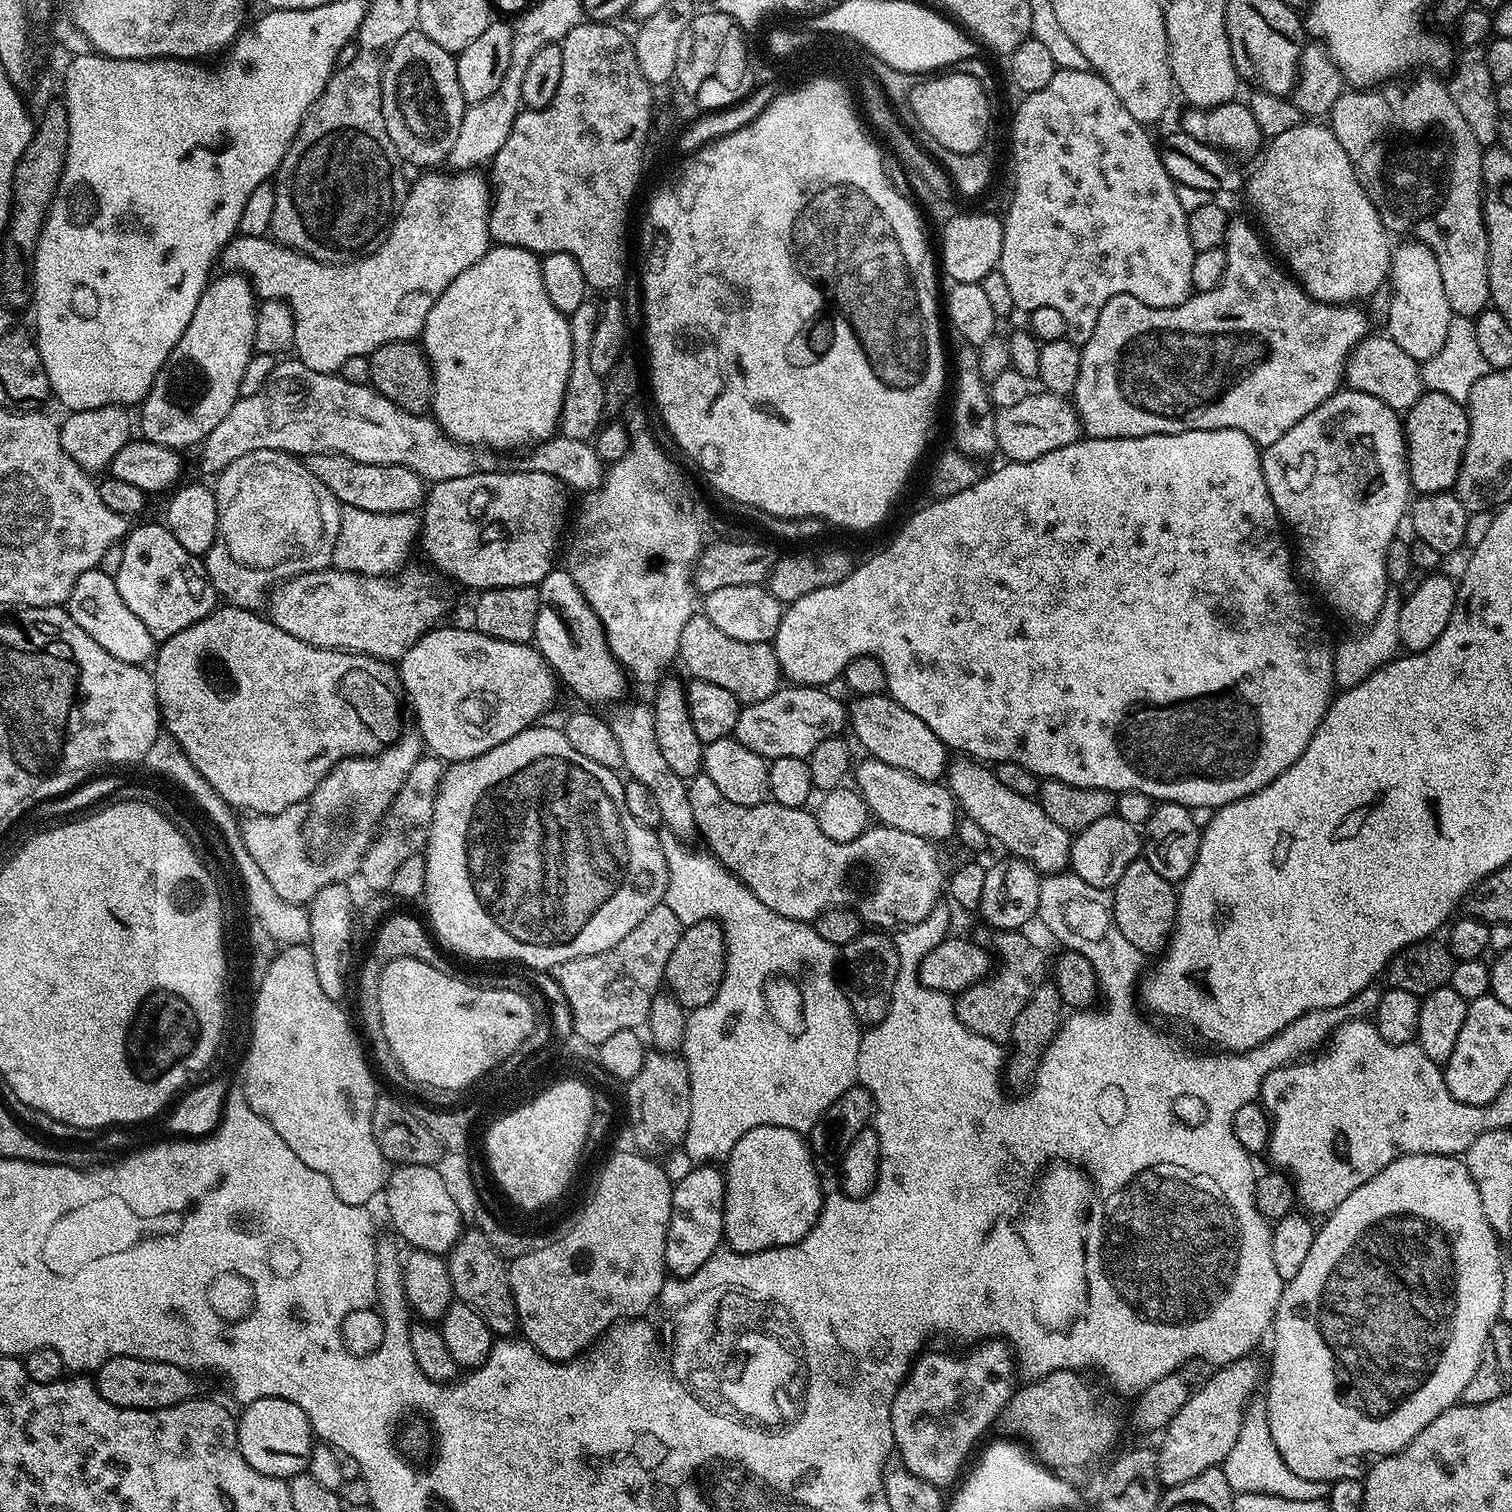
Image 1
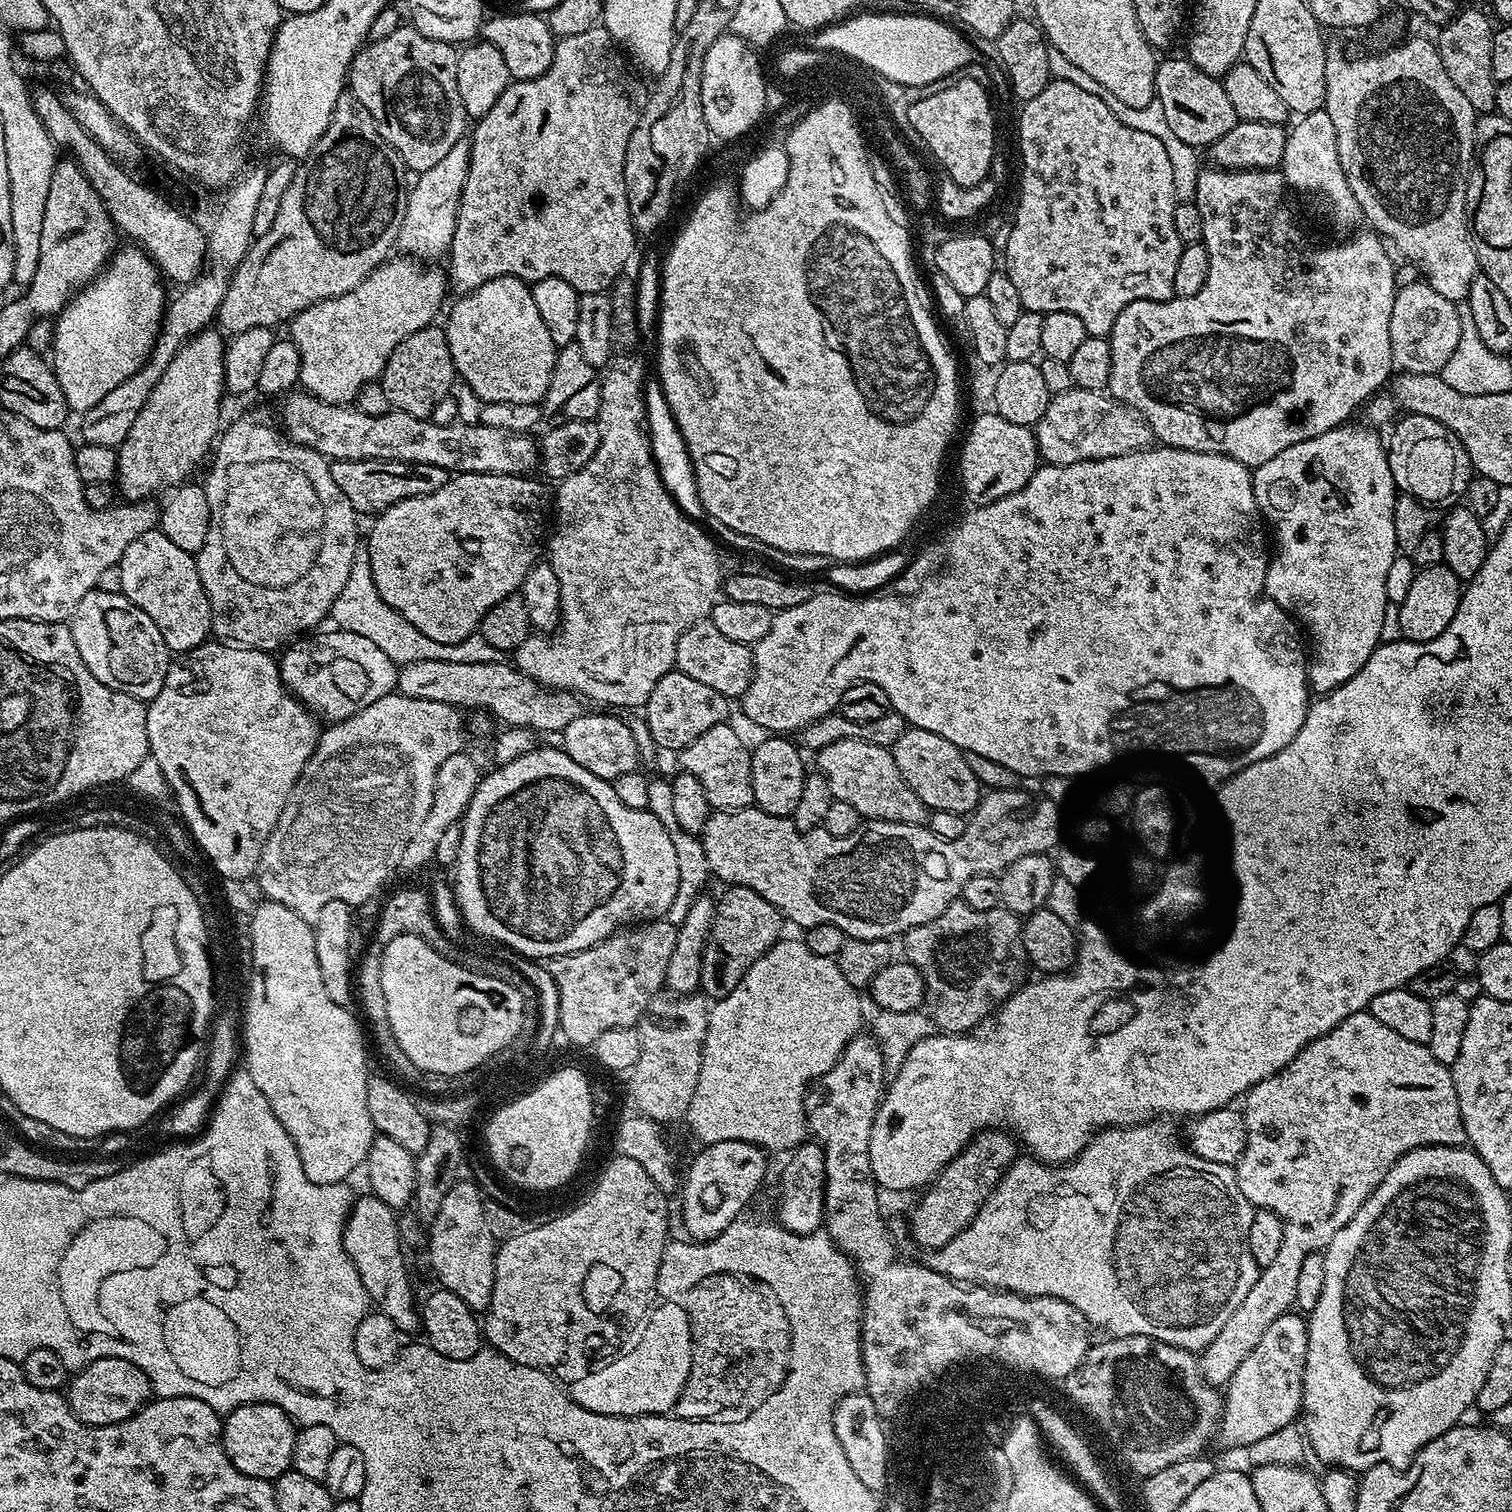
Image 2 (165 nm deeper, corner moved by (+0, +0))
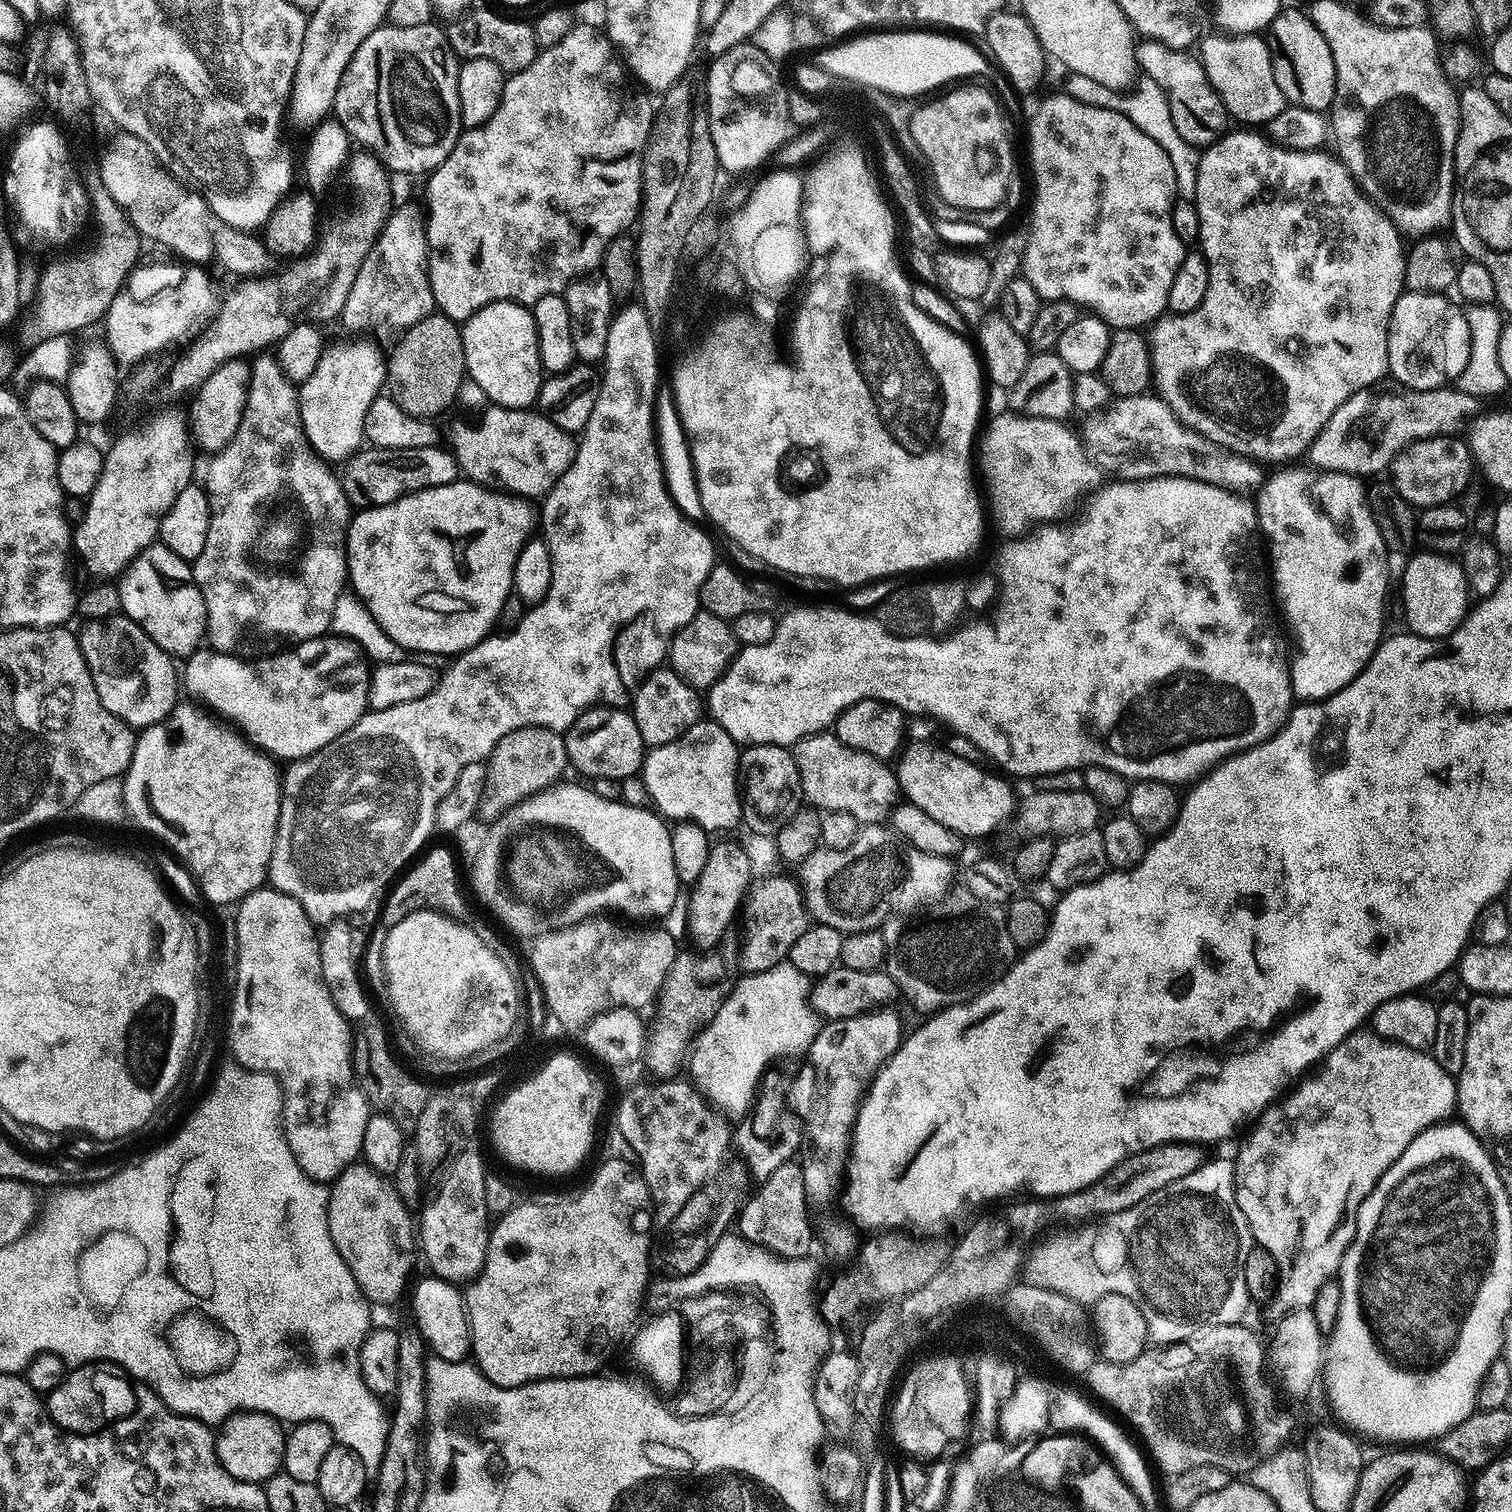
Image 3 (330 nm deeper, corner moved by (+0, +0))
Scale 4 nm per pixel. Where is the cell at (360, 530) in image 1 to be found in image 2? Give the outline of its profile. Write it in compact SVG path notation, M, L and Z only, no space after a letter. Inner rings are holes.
M357 551L354 562L350 566L350 578L346 578L346 586L342 586L342 594L334 598L334 606L330 613L330 620L339 631L362 634L386 654L397 666L413 664L414 662L430 662L431 660L445 660L446 662L470 662L477 660L492 660L494 650L484 640L475 635L466 637L457 644L434 642L434 638L426 638L418 626L410 626L402 614L398 614L386 602L382 602L382 594L378 594L378 586L374 586L374 578L370 570L367 551Z

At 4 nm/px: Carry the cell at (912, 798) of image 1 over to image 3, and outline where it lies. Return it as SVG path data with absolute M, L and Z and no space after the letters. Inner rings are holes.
M831 731L815 732L802 738L791 749L791 754L798 766L804 800L813 809L854 814L861 825L879 824L897 801L895 771L885 761L846 746Z

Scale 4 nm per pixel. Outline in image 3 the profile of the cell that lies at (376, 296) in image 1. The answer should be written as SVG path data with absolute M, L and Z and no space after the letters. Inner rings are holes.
M352 344L346 346L325 347L322 358L318 362L318 370L310 374L304 383L299 385L300 397L300 425L304 428L305 438L311 451L324 462L347 462L351 456L359 452L365 443L364 419L366 410L370 410L370 402L381 395L386 384L386 360L379 352L366 344Z

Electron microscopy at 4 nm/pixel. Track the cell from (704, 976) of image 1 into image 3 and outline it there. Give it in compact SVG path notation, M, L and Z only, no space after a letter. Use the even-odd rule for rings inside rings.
M772 876L769 880L764 880L751 889L750 897L746 902L746 912L748 908L748 938L744 942L744 964L749 973L765 972L775 966L787 961L790 954L790 946L798 942L801 934L806 934L810 923L810 913L808 905L804 899L804 894L799 883L796 884L788 876Z

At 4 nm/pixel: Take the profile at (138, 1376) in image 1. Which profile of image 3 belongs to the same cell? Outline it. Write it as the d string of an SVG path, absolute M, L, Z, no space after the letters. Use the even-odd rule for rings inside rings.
M81 1364L69 1371L62 1386L47 1393L46 1411L48 1419L65 1433L91 1436L136 1411L136 1389L124 1369L115 1364Z

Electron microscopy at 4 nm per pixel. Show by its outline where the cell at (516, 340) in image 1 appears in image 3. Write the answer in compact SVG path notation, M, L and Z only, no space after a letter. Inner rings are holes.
M494 302L490 306L482 306L482 310L463 321L460 329L462 346L464 347L464 366L467 375L489 396L493 405L502 408L531 409L537 403L542 383L542 369L538 358L538 336L531 311L523 304Z

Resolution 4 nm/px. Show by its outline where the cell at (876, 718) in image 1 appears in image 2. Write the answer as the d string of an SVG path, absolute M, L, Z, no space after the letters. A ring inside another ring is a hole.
M908 726L890 751L902 778L906 778L906 786L910 786L914 794L918 794L925 809L968 814L980 803L982 785L978 778L974 778L974 770L970 770L967 755L958 746L946 742L946 738L930 730Z

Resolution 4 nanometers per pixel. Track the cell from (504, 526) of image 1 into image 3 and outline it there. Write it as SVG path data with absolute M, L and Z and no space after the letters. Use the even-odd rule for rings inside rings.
M457 478L446 486L434 486L426 490L418 490L406 494L389 504L373 504L359 509L360 512L351 517L348 522L348 531L344 537L344 554L348 558L348 578L347 583L351 591L370 610L370 614L386 630L395 644L402 646L409 653L420 654L416 652L433 652L436 656L455 657L464 652L467 648L472 648L479 640L484 639L493 631L492 628L500 620L500 611L506 602L508 596L513 595L512 571L514 562L520 553L520 546L524 543L528 533L528 527L534 524L534 508L532 508L527 499L511 495L503 490L493 490L485 488L482 484L476 484L467 478Z

